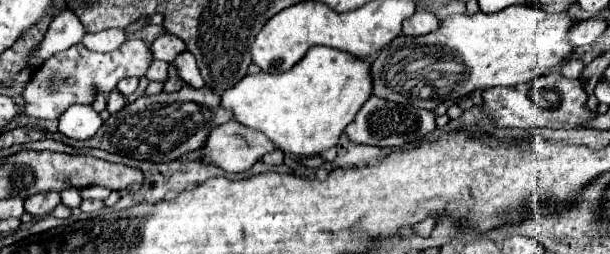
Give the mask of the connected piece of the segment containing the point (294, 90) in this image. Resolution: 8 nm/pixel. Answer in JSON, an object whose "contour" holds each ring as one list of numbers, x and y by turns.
{"contour":[[317,45,285,73,255,73,241,79,221,97,221,107,235,113,235,121,263,131,283,153,297,159,319,155,337,145,339,135,371,97,371,61,357,61,349,53]]}

